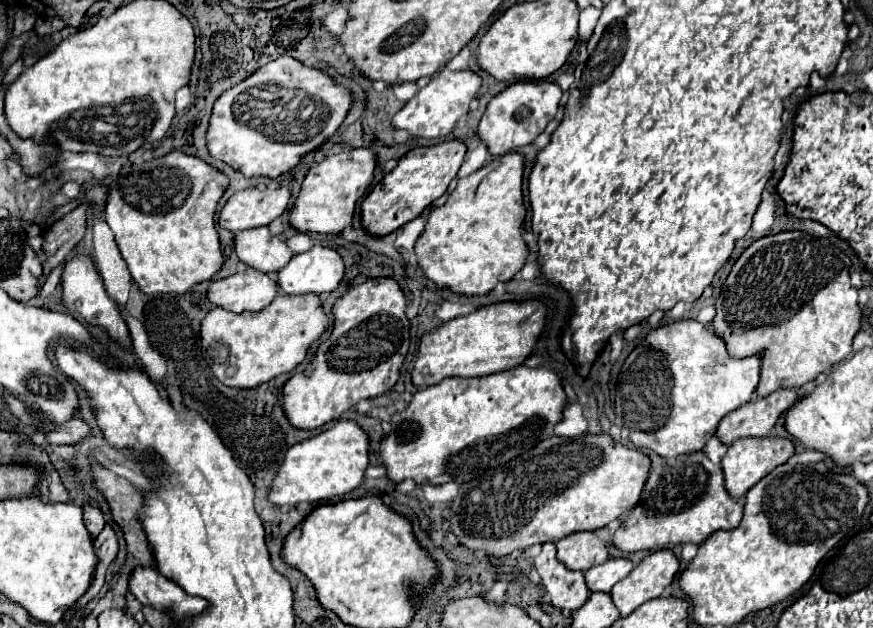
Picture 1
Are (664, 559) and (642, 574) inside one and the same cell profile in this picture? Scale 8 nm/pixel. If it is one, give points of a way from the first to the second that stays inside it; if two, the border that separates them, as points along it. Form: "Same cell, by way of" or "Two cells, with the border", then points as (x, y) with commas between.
Same cell, by way of (655, 572)

